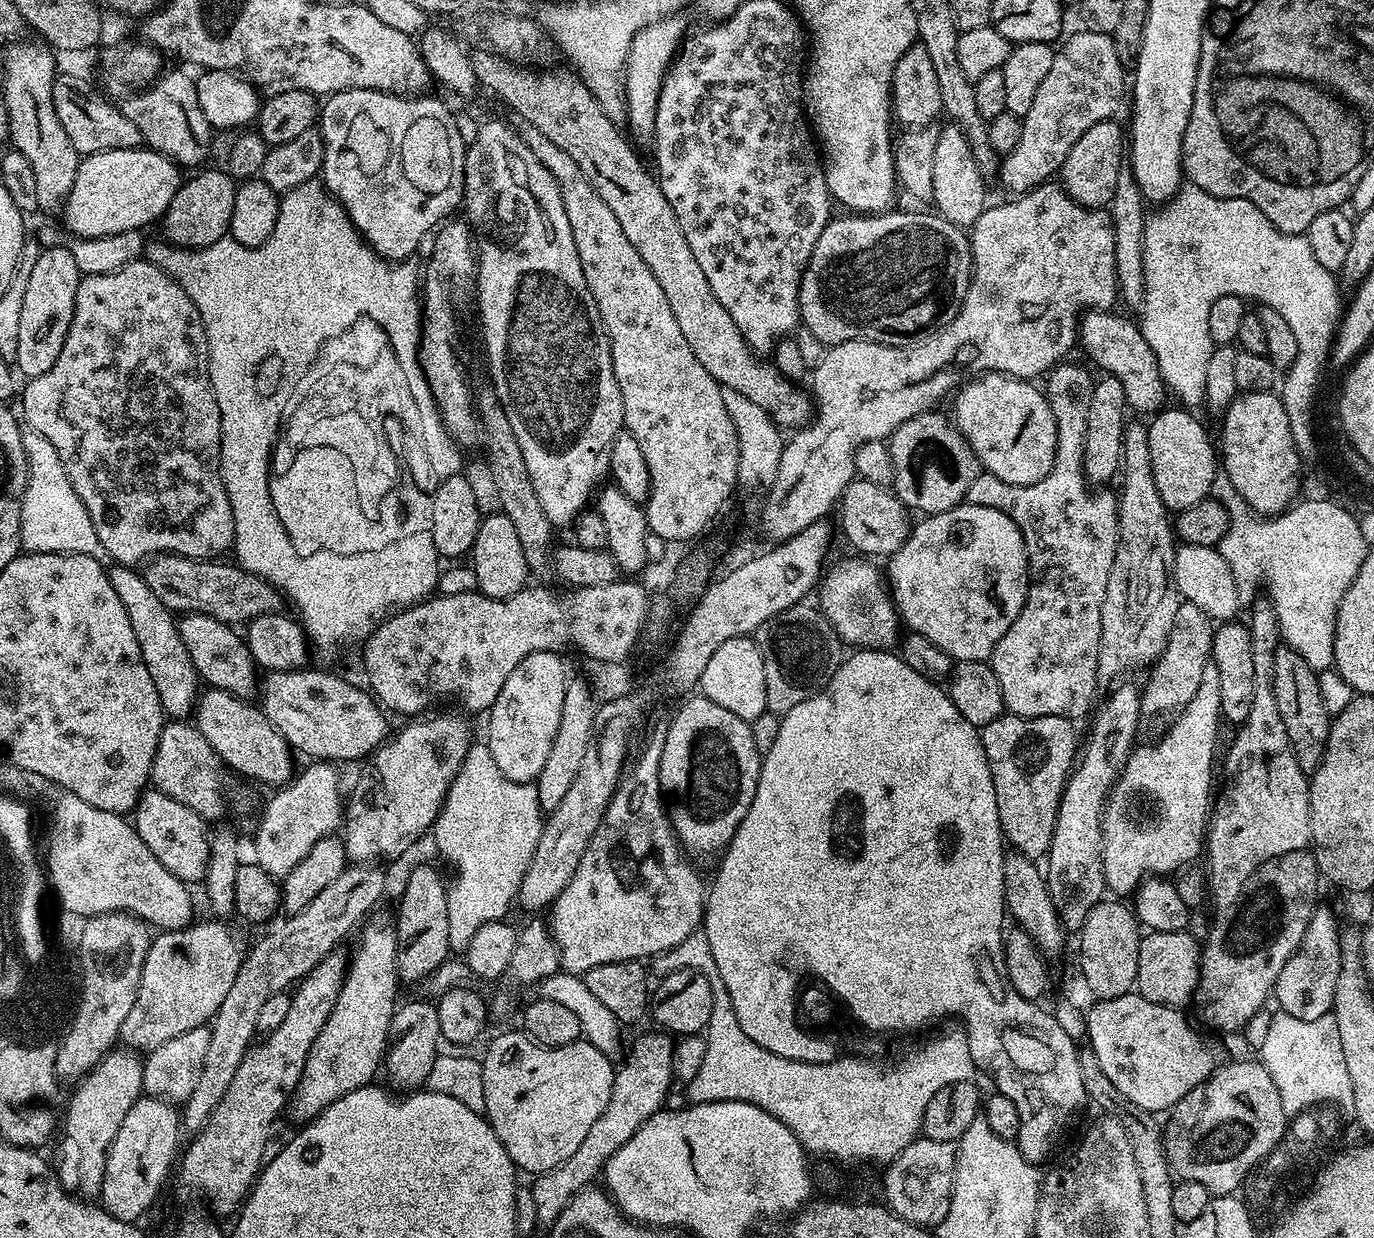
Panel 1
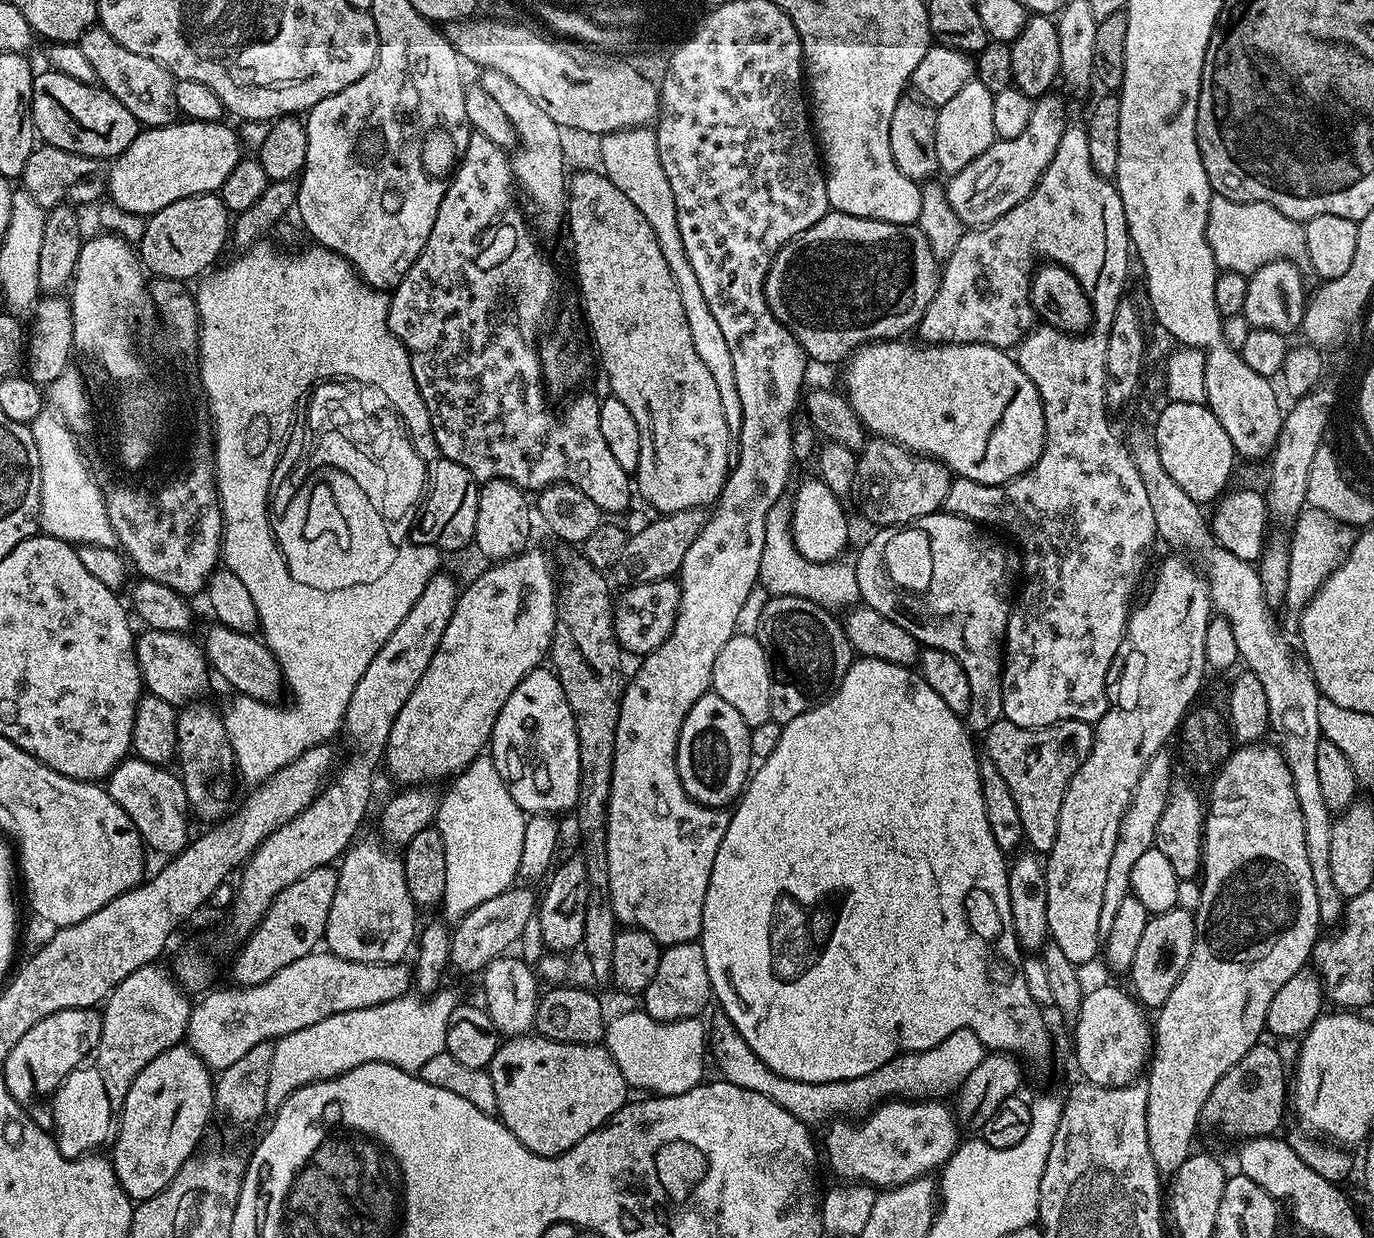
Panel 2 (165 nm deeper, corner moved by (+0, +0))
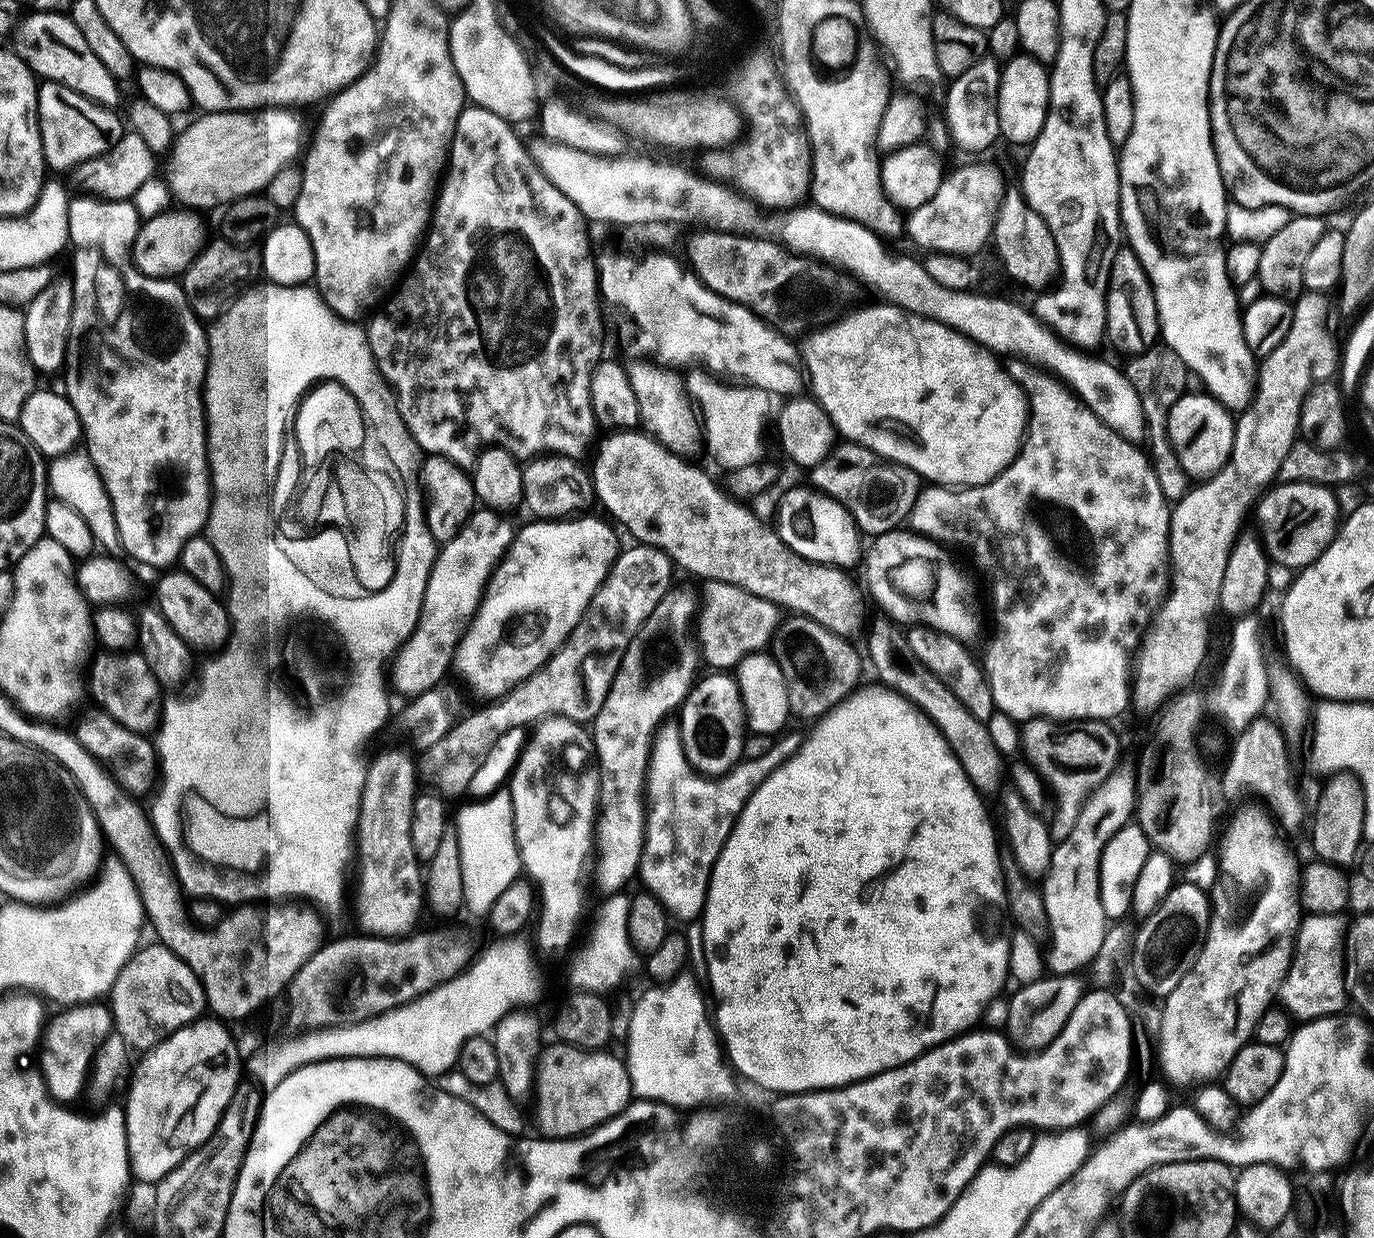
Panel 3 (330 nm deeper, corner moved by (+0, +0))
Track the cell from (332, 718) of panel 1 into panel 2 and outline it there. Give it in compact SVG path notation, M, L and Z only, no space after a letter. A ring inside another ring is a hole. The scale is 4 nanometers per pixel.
M213 623L213 628L202 639L202 647L211 671L216 672L229 684L233 693L249 696L265 702L279 701L285 687L284 673L280 671L274 654L263 639L246 632L231 632L222 623Z

